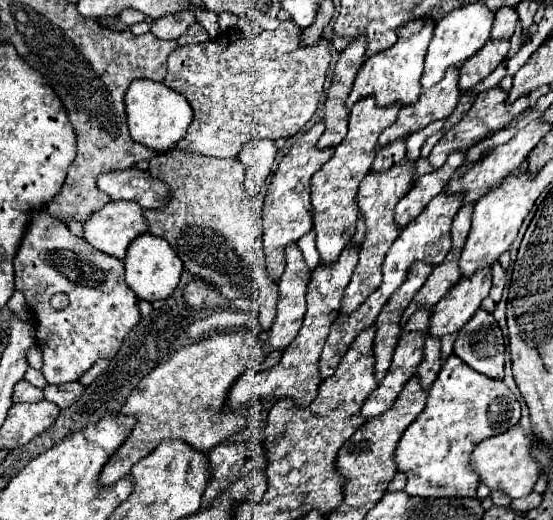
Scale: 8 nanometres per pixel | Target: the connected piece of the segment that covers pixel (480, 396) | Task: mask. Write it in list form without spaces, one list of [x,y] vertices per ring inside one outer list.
[[[451,354],[429,390],[425,410],[399,440],[395,462],[399,472],[407,474],[405,492],[423,498],[475,496],[481,480],[471,468],[473,448],[491,436],[507,432],[519,422],[519,416],[519,402],[503,380],[487,378]]]

